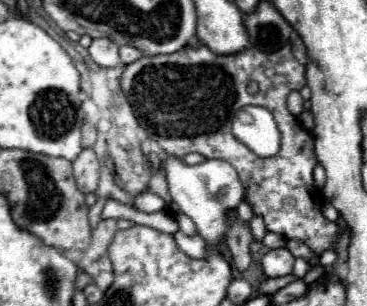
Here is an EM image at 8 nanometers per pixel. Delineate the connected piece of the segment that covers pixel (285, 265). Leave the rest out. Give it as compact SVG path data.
M272 249L262 259L266 277L284 277L292 273L292 265L294 265L294 255L288 249Z

